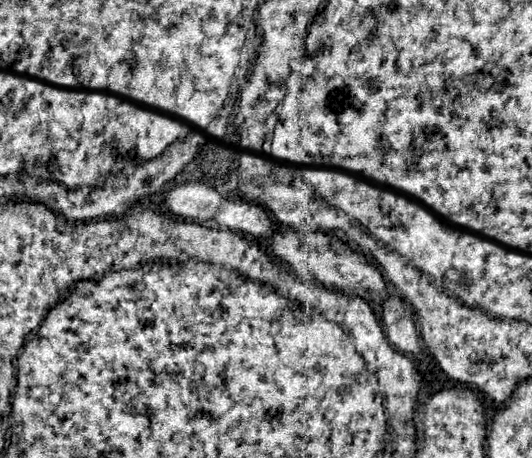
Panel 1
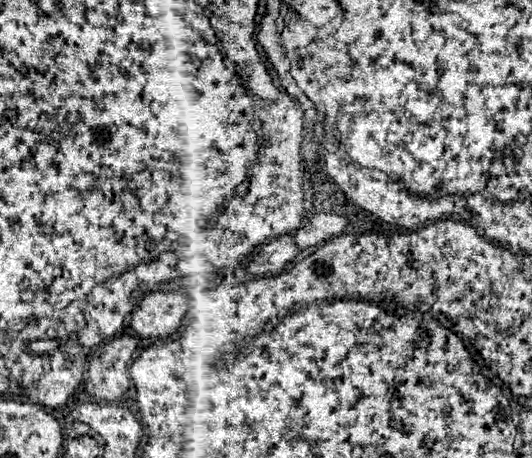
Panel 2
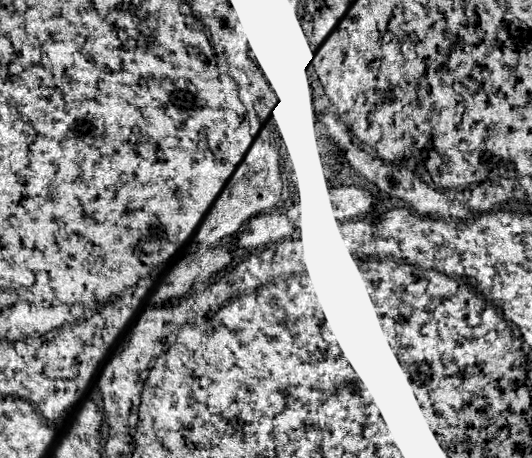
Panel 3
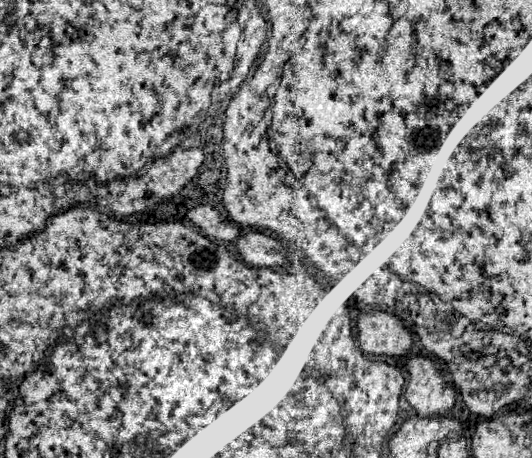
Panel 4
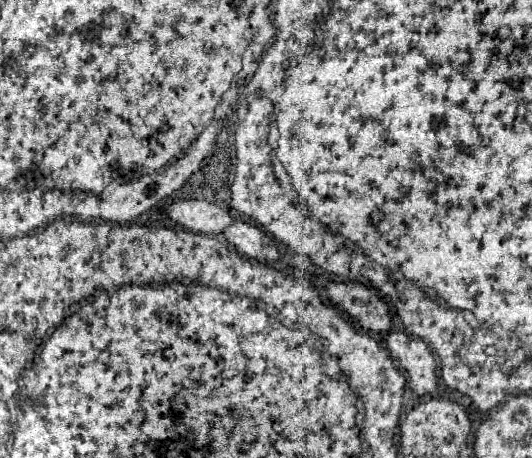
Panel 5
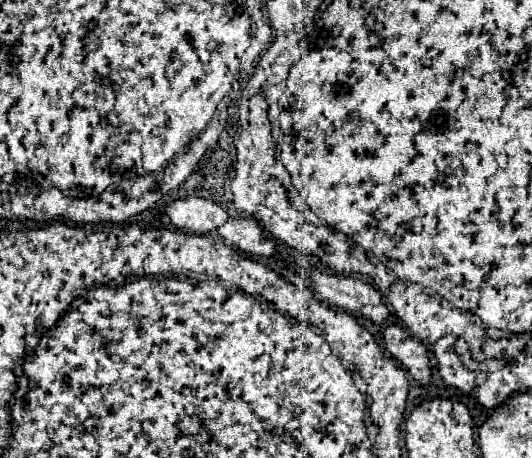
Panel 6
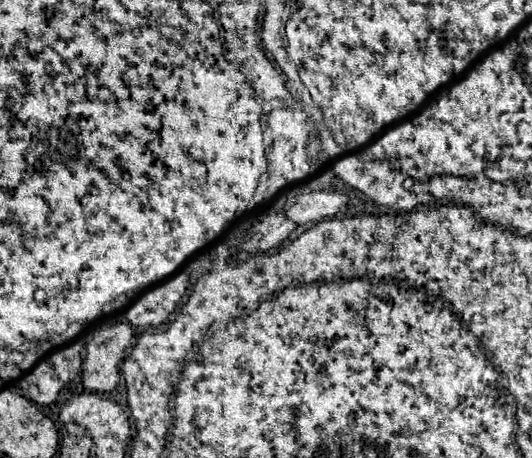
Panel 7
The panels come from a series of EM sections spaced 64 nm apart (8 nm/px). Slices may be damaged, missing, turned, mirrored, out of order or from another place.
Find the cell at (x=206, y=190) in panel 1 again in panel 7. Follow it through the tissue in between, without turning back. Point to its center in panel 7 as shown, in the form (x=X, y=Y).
(x=317, y=206)

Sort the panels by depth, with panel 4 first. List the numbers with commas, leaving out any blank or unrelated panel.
4, 2, 7, 5, 6, 3, 1

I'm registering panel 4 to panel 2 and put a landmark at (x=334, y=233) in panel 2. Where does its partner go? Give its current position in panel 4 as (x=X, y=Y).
(x=191, y=221)

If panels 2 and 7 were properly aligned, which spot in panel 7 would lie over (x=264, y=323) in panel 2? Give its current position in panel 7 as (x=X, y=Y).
(x=257, y=307)

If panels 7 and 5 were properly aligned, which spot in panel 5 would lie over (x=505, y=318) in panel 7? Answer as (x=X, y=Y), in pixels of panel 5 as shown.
(x=21, y=324)

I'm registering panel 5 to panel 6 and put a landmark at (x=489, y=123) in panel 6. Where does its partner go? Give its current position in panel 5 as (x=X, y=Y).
(x=489, y=123)

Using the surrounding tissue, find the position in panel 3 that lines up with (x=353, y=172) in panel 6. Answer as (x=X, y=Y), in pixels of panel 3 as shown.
(x=178, y=178)

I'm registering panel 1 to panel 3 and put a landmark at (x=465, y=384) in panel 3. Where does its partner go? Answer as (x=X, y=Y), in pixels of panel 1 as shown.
(x=78, y=391)

